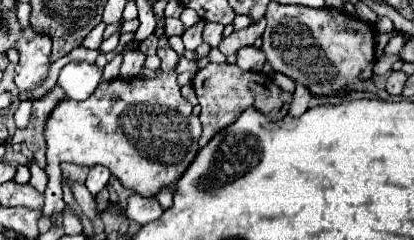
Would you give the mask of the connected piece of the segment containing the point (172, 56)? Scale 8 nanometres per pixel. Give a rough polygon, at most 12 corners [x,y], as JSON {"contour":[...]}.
{"contour":[[165,18],[153,78],[63,98],[45,124],[43,215],[66,207],[61,162],[105,166],[149,198],[199,152]]}

